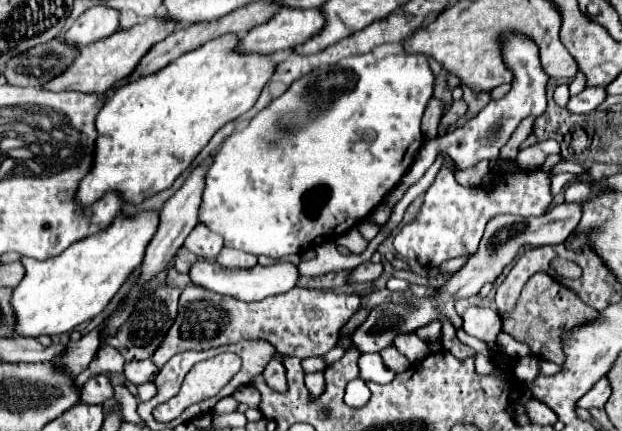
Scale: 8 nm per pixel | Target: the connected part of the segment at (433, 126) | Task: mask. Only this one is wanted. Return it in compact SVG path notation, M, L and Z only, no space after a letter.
M432 97L424 111L424 117L422 117L422 131L424 131L426 139L434 139L438 135L440 117L442 117L442 103Z

